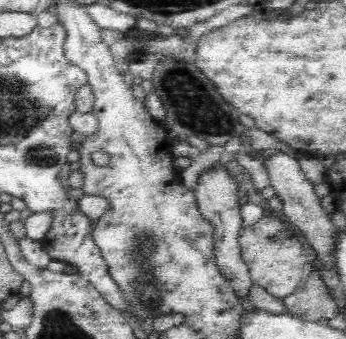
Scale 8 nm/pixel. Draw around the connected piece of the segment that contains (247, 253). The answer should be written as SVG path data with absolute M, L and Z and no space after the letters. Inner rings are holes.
M263 216L257 223L240 232L238 243L241 260L248 267L254 285L281 299L300 289L302 266L310 260L306 259L304 248L292 233L290 225L276 216Z

